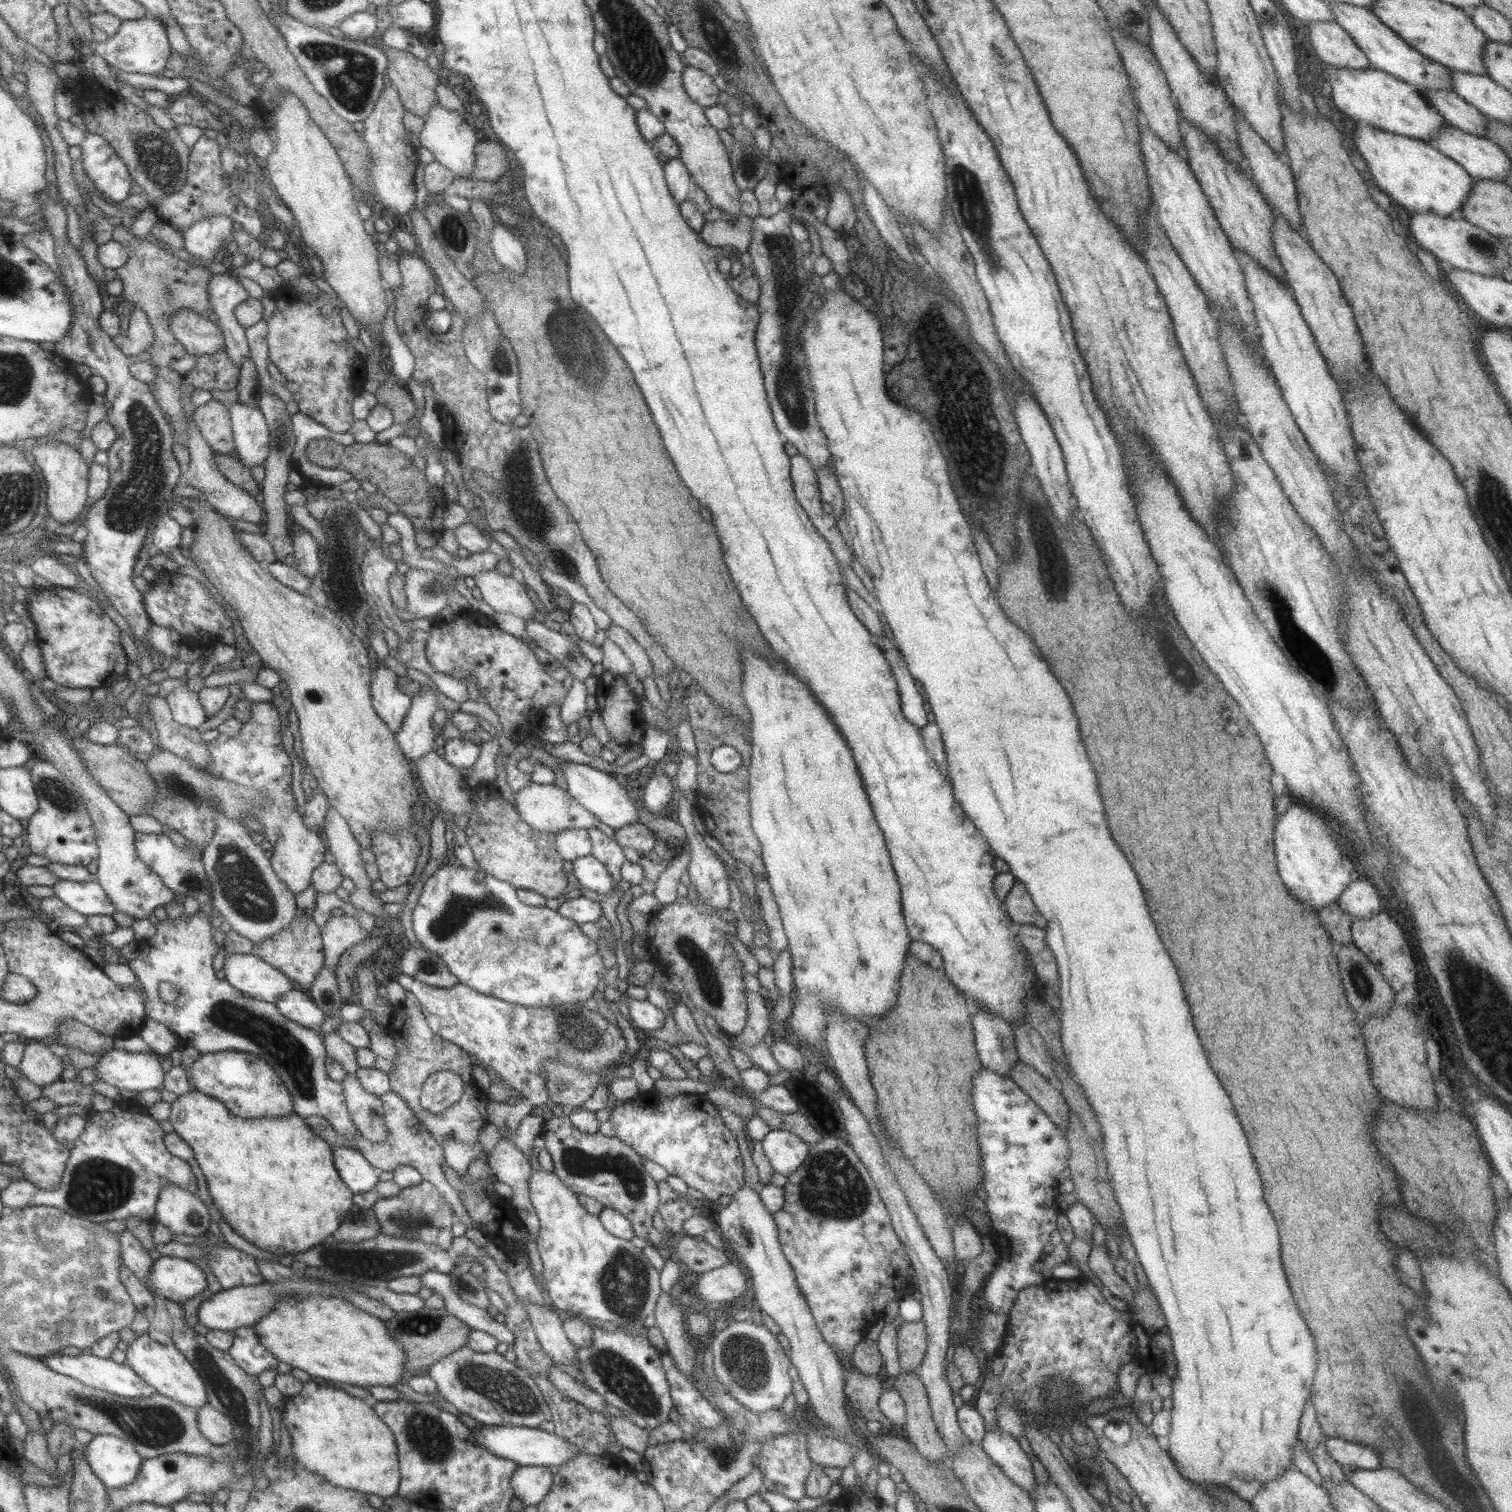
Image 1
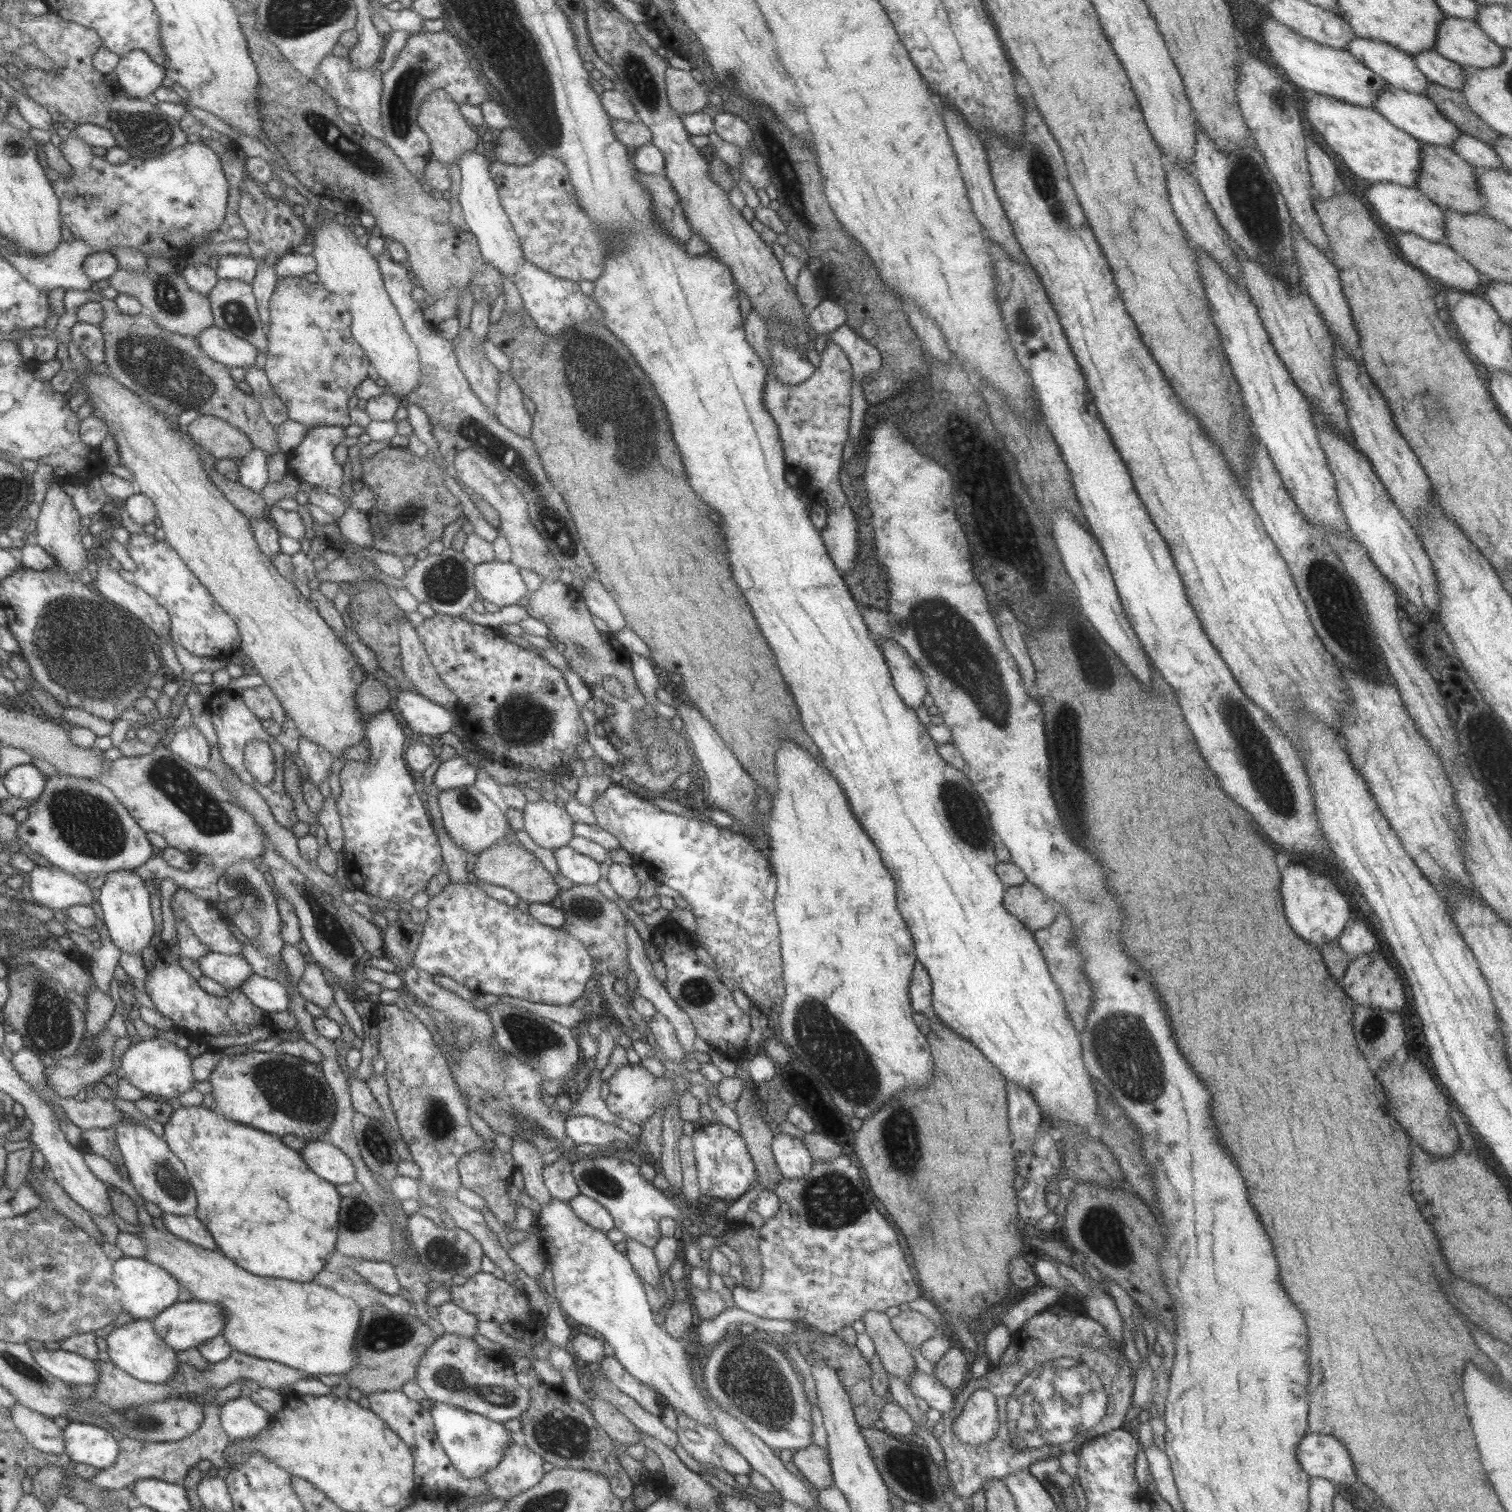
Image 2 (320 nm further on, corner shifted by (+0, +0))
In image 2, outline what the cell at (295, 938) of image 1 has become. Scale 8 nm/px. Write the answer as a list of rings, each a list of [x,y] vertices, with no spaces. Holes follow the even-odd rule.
[[[308,958],[303,974],[298,980],[297,991],[306,1001],[316,1004],[325,1012],[334,1003],[333,990],[329,984],[328,975]]]

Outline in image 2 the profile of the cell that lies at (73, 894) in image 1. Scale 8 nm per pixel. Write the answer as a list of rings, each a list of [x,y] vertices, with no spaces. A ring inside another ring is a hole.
[[[35,865],[29,875],[32,896],[41,906],[64,912],[75,904],[90,905],[95,901],[92,888],[63,869]]]

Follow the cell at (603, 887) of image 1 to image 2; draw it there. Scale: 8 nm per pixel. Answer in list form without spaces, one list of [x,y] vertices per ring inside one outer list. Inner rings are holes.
[[[568,844],[554,849],[553,856],[560,874],[572,884],[595,885],[603,877],[603,869],[598,862],[579,854]]]

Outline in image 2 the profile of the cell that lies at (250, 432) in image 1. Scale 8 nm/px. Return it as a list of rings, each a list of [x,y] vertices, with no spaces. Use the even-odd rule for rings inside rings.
[[[252,447],[252,451],[248,452],[241,458],[238,465],[238,482],[245,489],[259,493],[265,485],[268,484],[267,457],[262,450]]]

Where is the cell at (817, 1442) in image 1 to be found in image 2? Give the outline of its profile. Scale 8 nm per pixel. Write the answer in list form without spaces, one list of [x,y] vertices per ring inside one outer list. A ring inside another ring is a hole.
[[[811,1444],[794,1450],[790,1461],[815,1490],[833,1485],[827,1449]]]

